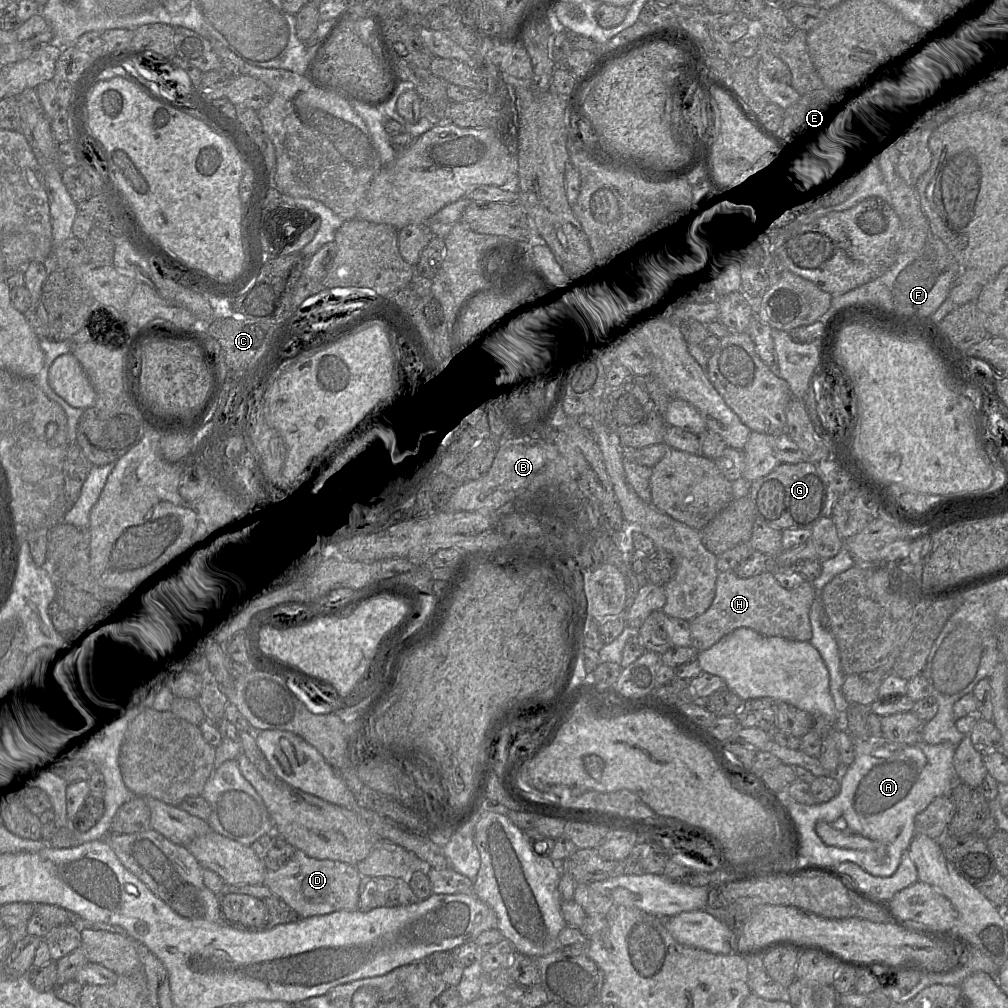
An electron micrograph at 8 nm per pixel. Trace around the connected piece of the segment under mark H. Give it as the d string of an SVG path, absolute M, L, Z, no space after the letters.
M734 571L719 572L711 606L702 615L689 621L691 647L702 652L738 628L750 628L764 636L810 641L812 628L809 613L817 597L818 592L811 582L785 589L777 581L774 572L749 578L741 578Z

